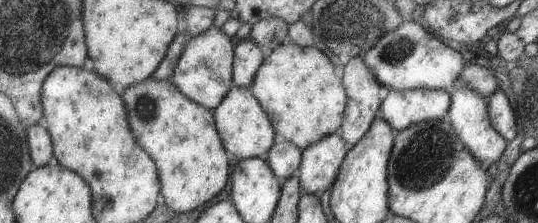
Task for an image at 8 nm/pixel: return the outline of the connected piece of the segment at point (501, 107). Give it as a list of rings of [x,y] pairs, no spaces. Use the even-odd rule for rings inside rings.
[[[496,90],[487,97],[487,112],[492,127],[508,142],[514,139],[516,128],[514,128],[514,112],[506,95],[502,90]]]

